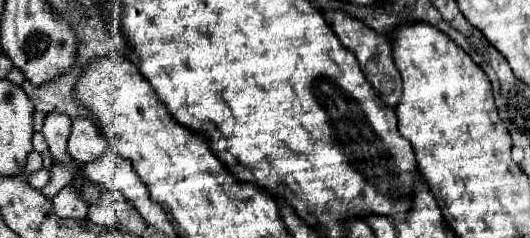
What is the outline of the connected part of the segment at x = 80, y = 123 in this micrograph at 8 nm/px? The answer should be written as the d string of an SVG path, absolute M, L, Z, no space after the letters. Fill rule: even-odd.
M75 118L71 126L71 136L67 142L67 152L79 164L95 162L107 150L107 140L101 130L89 118Z

